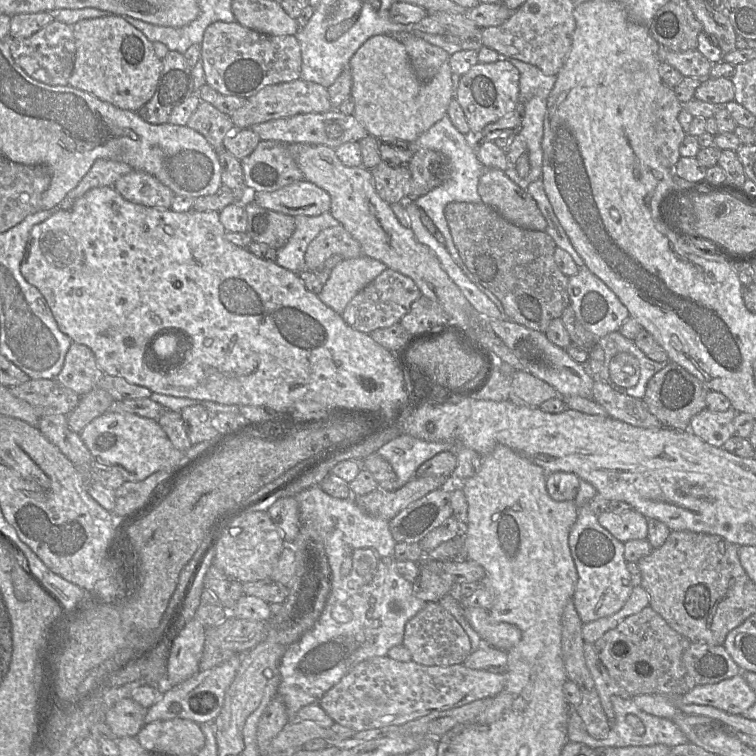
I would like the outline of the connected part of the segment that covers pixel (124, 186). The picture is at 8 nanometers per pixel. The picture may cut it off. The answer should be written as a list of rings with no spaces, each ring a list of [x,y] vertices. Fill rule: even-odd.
[[[139,170],[121,176],[113,187],[129,202],[159,209],[170,209],[175,197],[157,178]]]

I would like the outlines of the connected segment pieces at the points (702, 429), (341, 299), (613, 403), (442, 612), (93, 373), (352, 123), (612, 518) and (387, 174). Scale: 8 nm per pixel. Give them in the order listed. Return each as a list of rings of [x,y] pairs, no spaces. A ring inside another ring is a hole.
[[[704,409],[690,422],[689,431],[714,447],[722,447],[733,436],[733,419],[741,412]]]
[[[366,256],[343,260],[331,269],[328,281],[317,296],[342,315],[351,299],[386,268],[382,262]]]
[[[595,380],[592,399],[603,406],[609,416],[620,421],[646,429],[663,427],[642,399],[618,392],[603,380]]]
[[[427,602],[425,607],[406,623],[403,645],[410,651],[412,660],[424,666],[462,664],[472,652],[470,639],[464,629],[438,602]]]
[[[72,341],[56,380],[82,396],[95,388],[104,375],[92,350],[84,344]]]
[[[337,109],[324,113],[297,114],[253,125],[250,128],[261,141],[275,141],[283,144],[324,145],[335,149],[348,142],[359,142],[367,137],[368,132],[353,115],[344,115]]]
[[[635,509],[624,512],[605,511],[598,516],[598,521],[622,543],[647,538],[647,518]]]
[[[381,161],[370,171],[374,187],[382,200],[390,205],[406,202],[411,179],[407,166],[393,168]]]

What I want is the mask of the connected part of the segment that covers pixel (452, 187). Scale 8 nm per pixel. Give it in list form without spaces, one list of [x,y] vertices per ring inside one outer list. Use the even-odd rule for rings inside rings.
[[[446,115],[437,123],[435,123],[426,132],[420,135],[412,143],[413,151],[420,149],[435,150],[447,156],[451,162],[451,177],[444,184],[434,188],[427,194],[419,197],[414,201],[415,205],[425,211],[425,213],[432,219],[436,227],[443,234],[446,242],[446,248],[452,256],[454,262],[461,268],[464,275],[480,290],[482,291],[498,308],[502,315],[502,319],[508,320],[501,301],[486,287],[481,285],[468,267],[461,259],[458,250],[453,242],[446,218],[445,207],[452,202],[466,202],[466,203],[481,203],[481,197],[478,194],[479,179],[484,171],[484,166],[478,160],[475,150],[469,146],[464,134],[460,133],[452,124],[450,118]]]

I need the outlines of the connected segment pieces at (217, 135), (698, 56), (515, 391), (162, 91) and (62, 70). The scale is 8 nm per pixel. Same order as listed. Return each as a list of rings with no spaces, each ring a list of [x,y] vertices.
[[[201,100],[186,126],[203,135],[216,152],[224,149],[223,140],[236,130],[229,115]]]
[[[660,46],[659,59],[678,70],[684,77],[697,79],[710,78],[712,63],[697,49],[694,51],[672,52]]]
[[[514,371],[511,377],[512,394],[531,407],[559,396],[556,389],[528,371]]]
[[[168,51],[162,64],[153,97],[137,111],[141,119],[155,125],[167,123],[172,110],[195,94],[192,68],[188,67],[183,54]]]
[[[54,19],[29,38],[8,39],[11,55],[31,78],[50,86],[67,86],[74,69],[76,46],[72,26]]]

